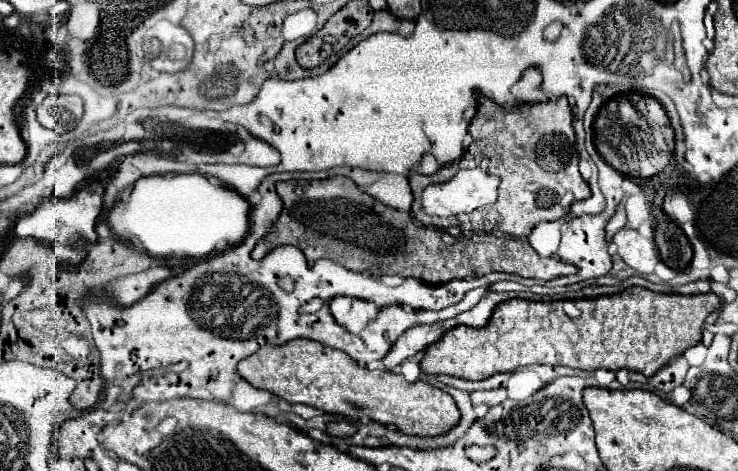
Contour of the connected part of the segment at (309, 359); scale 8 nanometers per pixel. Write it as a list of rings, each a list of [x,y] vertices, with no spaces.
[[[298,339],[288,345],[266,345],[258,353],[238,363],[238,373],[254,387],[276,393],[290,403],[304,403],[324,413],[344,415],[350,419],[370,417],[372,421],[394,425],[406,435],[438,437],[458,425],[460,409],[442,389],[424,381],[408,383],[402,375],[390,371],[370,371],[360,367],[344,351],[330,349],[322,343]]]

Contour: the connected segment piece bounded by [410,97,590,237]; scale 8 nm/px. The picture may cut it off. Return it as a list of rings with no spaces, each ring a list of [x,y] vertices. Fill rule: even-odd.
[[[566,97],[546,103],[524,103],[516,111],[508,113],[490,99],[480,101],[478,111],[468,127],[472,143],[480,145],[482,157],[490,159],[488,173],[500,177],[498,199],[486,211],[474,211],[468,217],[428,217],[422,209],[420,195],[430,185],[430,175],[410,175],[410,187],[414,193],[412,213],[424,225],[436,225],[440,229],[460,227],[472,231],[500,231],[514,237],[526,237],[542,221],[558,221],[568,213],[568,203],[590,197],[590,187],[578,171],[578,151],[574,145],[574,129],[570,125],[570,105]],[[572,195],[570,201],[566,201]],[[468,223],[468,225],[466,225]]]

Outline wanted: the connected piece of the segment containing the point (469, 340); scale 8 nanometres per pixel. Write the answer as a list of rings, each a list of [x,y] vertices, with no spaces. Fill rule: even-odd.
[[[630,287],[616,295],[602,295],[594,299],[580,299],[578,309],[580,317],[572,319],[564,313],[562,301],[526,301],[526,299],[510,299],[500,303],[484,329],[472,327],[454,327],[440,341],[426,349],[426,357],[420,367],[428,375],[452,375],[468,381],[488,379],[496,373],[510,373],[516,367],[544,363],[544,365],[566,365],[572,369],[596,371],[596,369],[628,369],[644,373],[652,377],[658,369],[662,369],[672,357],[682,355],[688,347],[694,347],[702,339],[702,325],[706,317],[718,311],[722,305],[720,297],[714,293],[706,295],[666,295],[654,293],[644,287]]]

